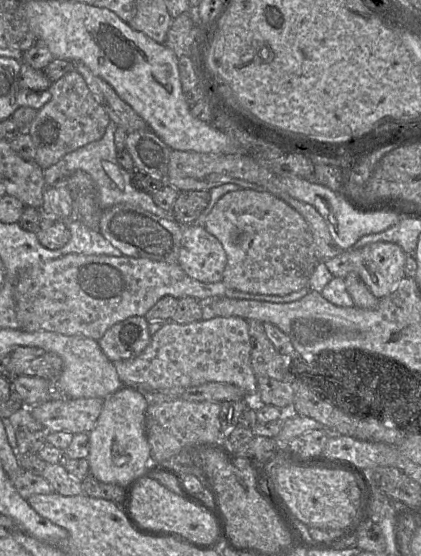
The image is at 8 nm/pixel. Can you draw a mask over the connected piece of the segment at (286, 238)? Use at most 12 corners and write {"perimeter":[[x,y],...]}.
{"perimeter":[[270,192],[224,194],[204,228],[228,289],[287,295],[318,263]]}

